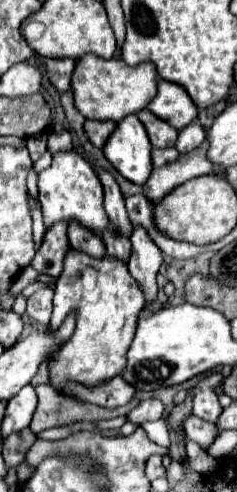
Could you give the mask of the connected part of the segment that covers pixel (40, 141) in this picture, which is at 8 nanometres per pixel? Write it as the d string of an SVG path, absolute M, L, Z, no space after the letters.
M41 132L41 134L35 134L35 136L27 138L27 150L31 154L31 160L37 162L41 158L41 154L47 150L47 134Z

